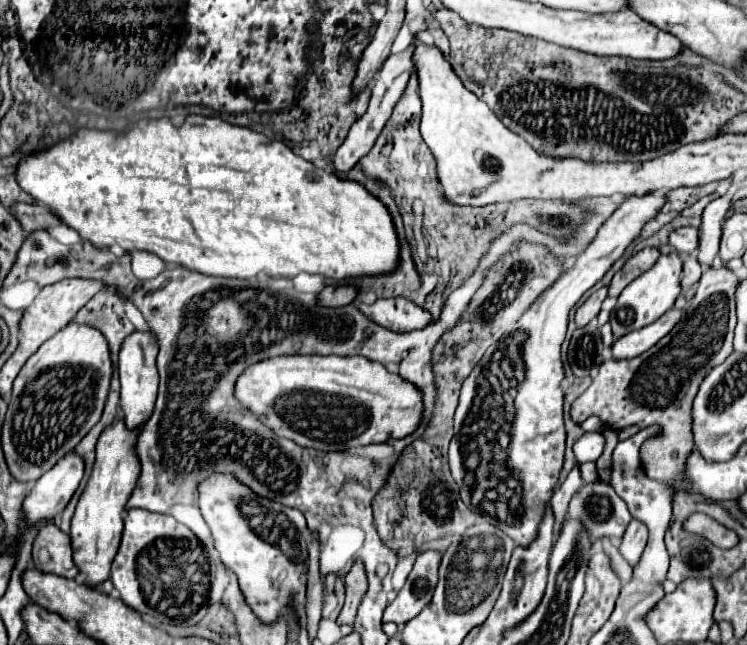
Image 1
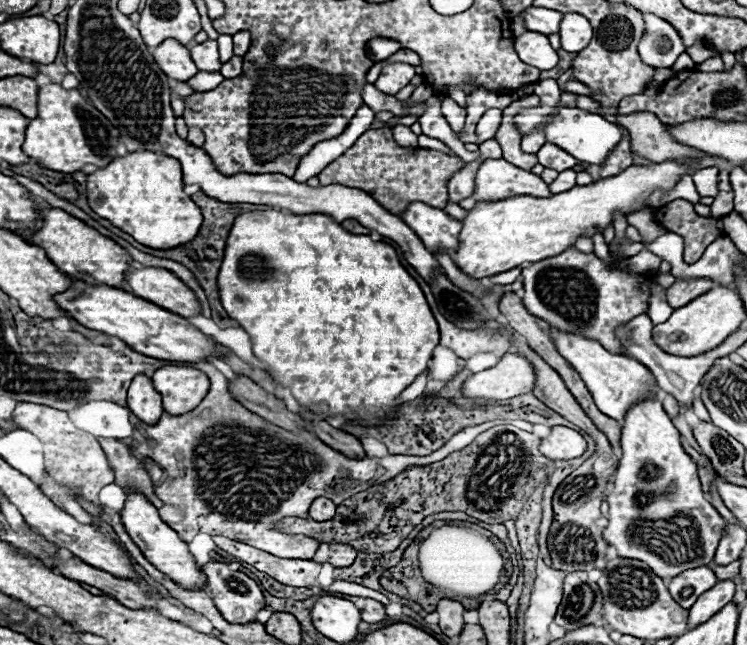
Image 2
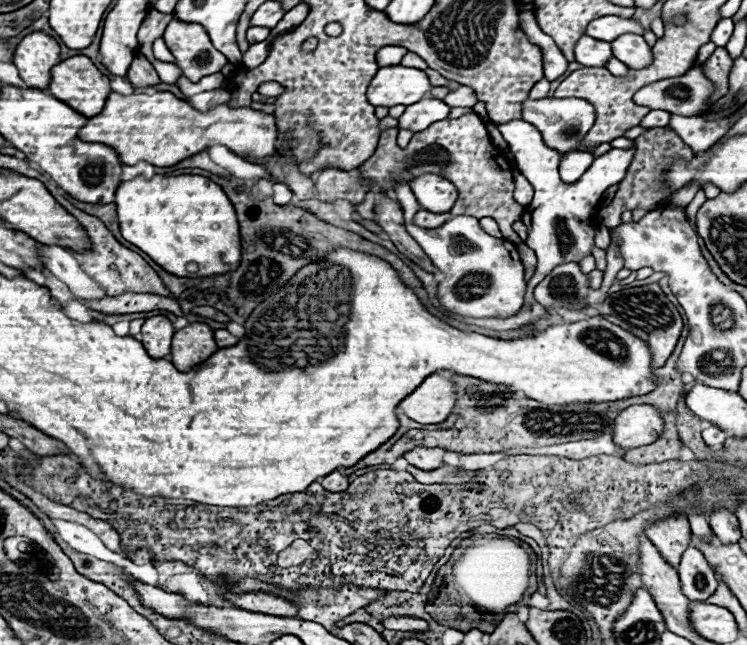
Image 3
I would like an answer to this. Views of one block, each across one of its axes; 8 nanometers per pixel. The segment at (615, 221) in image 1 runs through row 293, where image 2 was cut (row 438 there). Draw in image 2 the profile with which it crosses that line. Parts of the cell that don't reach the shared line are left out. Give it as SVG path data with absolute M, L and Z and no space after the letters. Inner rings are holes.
M554 426L552 434L542 440L540 452L550 460L572 460L586 452L586 440L578 430Z

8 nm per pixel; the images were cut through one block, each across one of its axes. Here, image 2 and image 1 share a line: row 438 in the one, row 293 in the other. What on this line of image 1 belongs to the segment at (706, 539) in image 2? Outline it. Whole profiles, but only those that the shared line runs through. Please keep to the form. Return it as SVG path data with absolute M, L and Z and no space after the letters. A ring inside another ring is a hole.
M672 250L670 254L664 254L658 258L658 262L642 276L638 276L634 282L630 282L624 292L618 296L616 308L610 314L610 324L612 324L612 334L614 338L620 338L628 332L640 330L654 320L658 320L664 312L668 312L676 298L680 294L680 258Z

